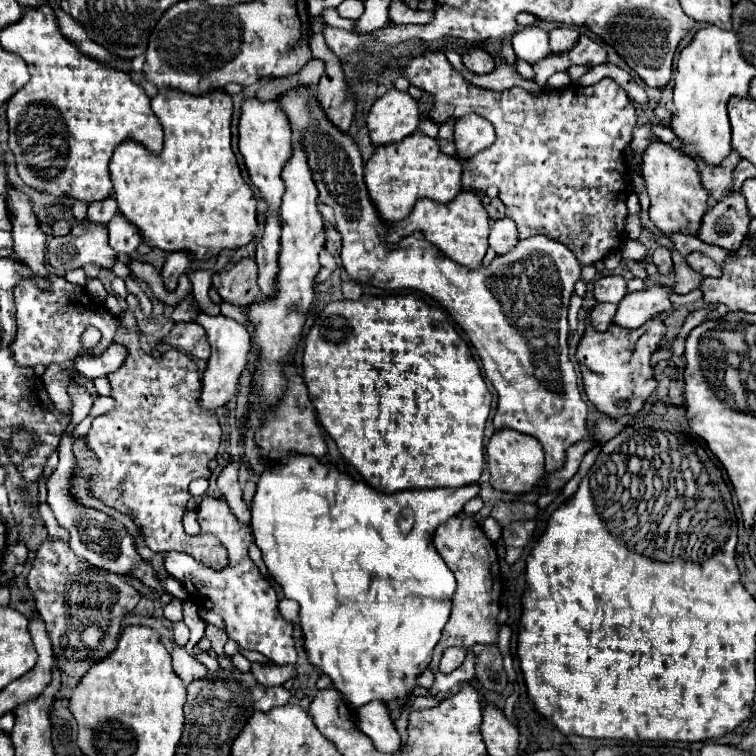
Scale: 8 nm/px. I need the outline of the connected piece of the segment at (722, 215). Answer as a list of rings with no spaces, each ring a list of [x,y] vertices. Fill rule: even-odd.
[[[733,192],[733,196],[723,198],[709,212],[705,212],[697,238],[733,252],[741,246],[743,238],[747,236],[749,222],[751,216],[743,194]]]

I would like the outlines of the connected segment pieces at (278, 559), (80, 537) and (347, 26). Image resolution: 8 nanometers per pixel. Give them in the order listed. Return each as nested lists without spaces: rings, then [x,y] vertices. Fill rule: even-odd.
[[[289,456],[289,460],[279,462],[277,466],[269,468],[261,474],[261,478],[257,482],[253,506],[251,506],[251,514],[253,514],[251,530],[255,536],[255,544],[261,548],[263,562],[265,562],[269,574],[283,588],[285,596],[291,600],[297,600],[301,606],[299,616],[301,616],[301,630],[305,636],[305,652],[307,652],[309,662],[331,678],[333,688],[343,694],[343,700],[349,706],[363,706],[371,700],[381,700],[383,704],[399,702],[401,708],[409,706],[411,694],[417,686],[417,676],[421,676],[421,672],[425,672],[425,668],[429,666],[433,648],[439,642],[443,626],[449,620],[451,596],[455,592],[455,576],[433,546],[433,530],[439,524],[443,524],[449,516],[459,514],[463,510],[465,502],[469,502],[477,494],[479,494],[479,484],[469,484],[465,488],[425,488],[403,490],[397,494],[381,494],[363,482],[355,482],[349,474],[339,472],[333,464],[327,466],[327,464],[317,462],[317,458],[313,458],[313,456]],[[410,512],[413,515],[414,525],[411,532],[405,536],[405,534],[401,534],[398,522],[403,515]]]
[[[69,428],[69,432],[59,442],[59,466],[47,480],[47,488],[49,488],[47,504],[51,506],[57,522],[69,532],[69,536],[71,536],[69,546],[81,560],[87,560],[89,564],[103,568],[107,572],[115,572],[115,574],[123,574],[123,576],[135,576],[141,582],[145,582],[151,576],[153,568],[151,568],[149,562],[143,562],[143,558],[137,552],[135,540],[125,530],[125,526],[121,522],[113,520],[111,516],[103,514],[103,512],[79,506],[69,496],[69,482],[71,482],[71,472],[73,472],[73,464],[75,464],[75,458],[73,458],[73,452],[71,452],[73,440],[75,440],[75,430]]]
[[[335,8],[325,10],[325,12],[323,12],[323,20],[325,20],[329,26],[333,26],[333,28],[343,28],[343,30],[348,31],[352,31],[353,28],[355,28],[355,22],[353,22],[353,20],[341,18],[341,16],[337,14]]]

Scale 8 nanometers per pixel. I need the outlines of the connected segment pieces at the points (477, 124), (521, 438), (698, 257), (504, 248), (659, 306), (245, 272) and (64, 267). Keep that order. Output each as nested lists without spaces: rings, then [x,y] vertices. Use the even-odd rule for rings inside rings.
[[[477,114],[463,116],[461,120],[455,120],[453,140],[455,140],[457,158],[467,160],[473,154],[481,152],[483,148],[489,148],[489,144],[493,144],[495,140],[493,124],[489,124],[489,120]]]
[[[501,430],[491,436],[487,442],[487,464],[491,470],[491,486],[509,494],[527,494],[535,488],[543,488],[545,480],[545,458],[541,444],[531,436],[525,436],[515,430]]]
[[[691,252],[685,260],[687,260],[687,264],[689,264],[695,272],[699,272],[701,276],[713,276],[713,278],[719,278],[719,276],[721,276],[721,266],[715,264],[709,256],[705,256],[705,254],[701,254],[701,252]]]
[[[501,218],[493,222],[491,234],[489,234],[489,246],[495,250],[495,256],[509,254],[517,246],[517,226],[509,218]]]
[[[651,286],[641,292],[629,292],[619,302],[613,322],[619,328],[627,328],[627,330],[639,328],[647,320],[659,316],[661,312],[671,310],[671,300],[669,300],[671,294],[673,290],[663,286]]]
[[[245,258],[237,262],[233,268],[213,276],[213,288],[221,296],[223,302],[245,306],[253,300],[261,298],[261,290],[257,286],[257,264],[253,258]]]
[[[83,220],[67,236],[51,238],[47,244],[47,262],[57,272],[69,272],[85,264],[97,264],[111,270],[115,264],[115,252],[107,244],[107,232],[101,224]]]

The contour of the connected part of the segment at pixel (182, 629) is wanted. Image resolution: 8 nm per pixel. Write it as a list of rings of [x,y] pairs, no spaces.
[[[175,622],[175,628],[173,628],[173,640],[177,646],[185,646],[187,640],[189,640],[189,628],[185,626],[185,622]]]

